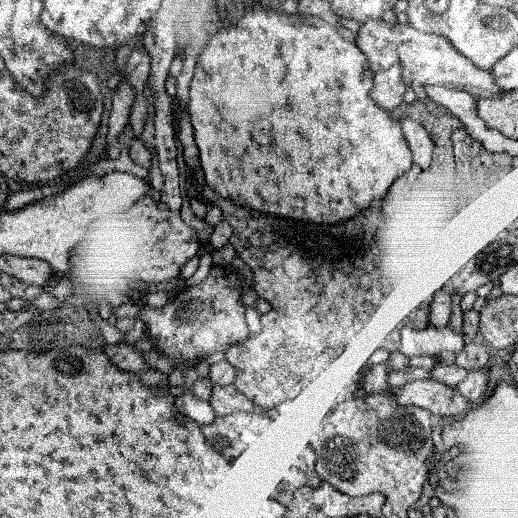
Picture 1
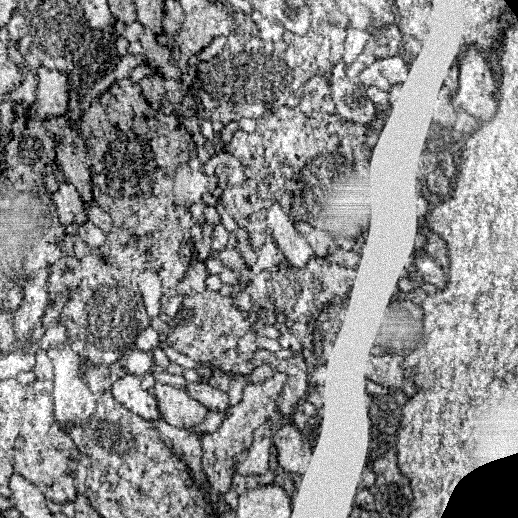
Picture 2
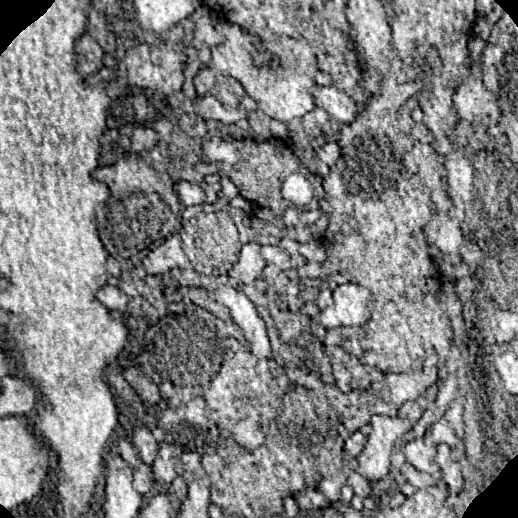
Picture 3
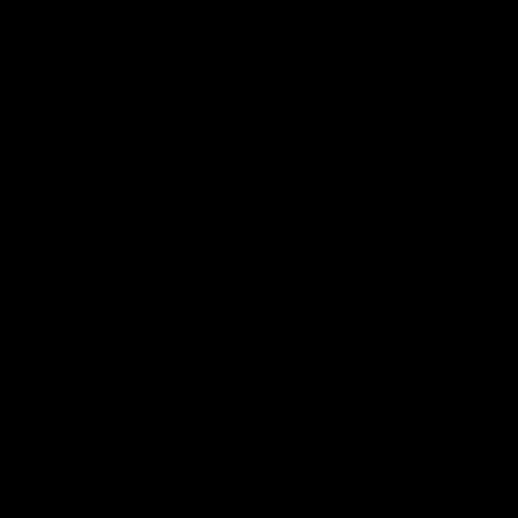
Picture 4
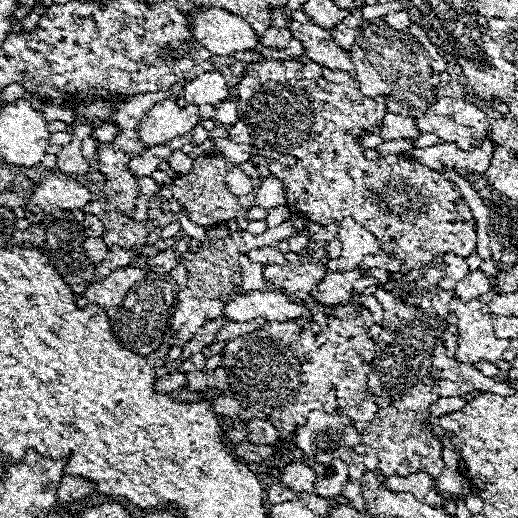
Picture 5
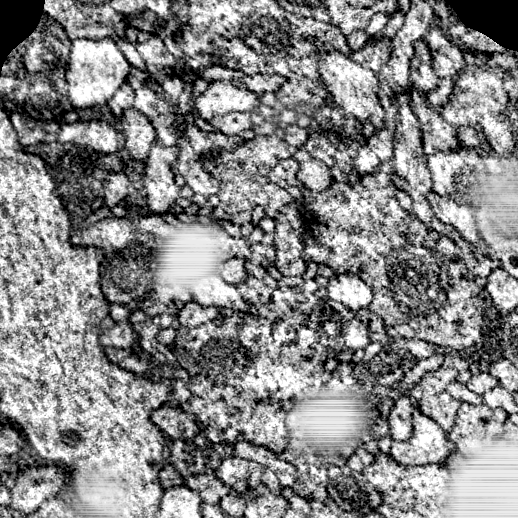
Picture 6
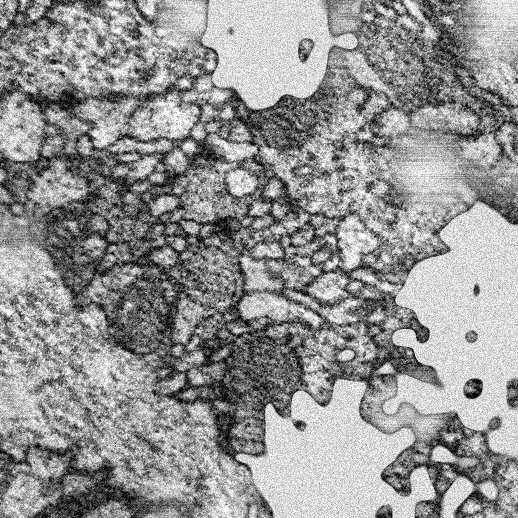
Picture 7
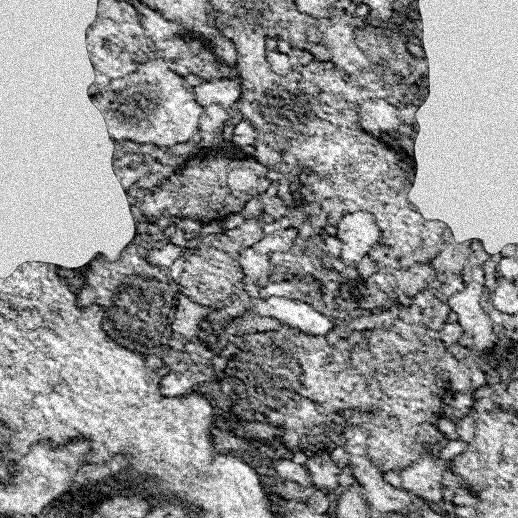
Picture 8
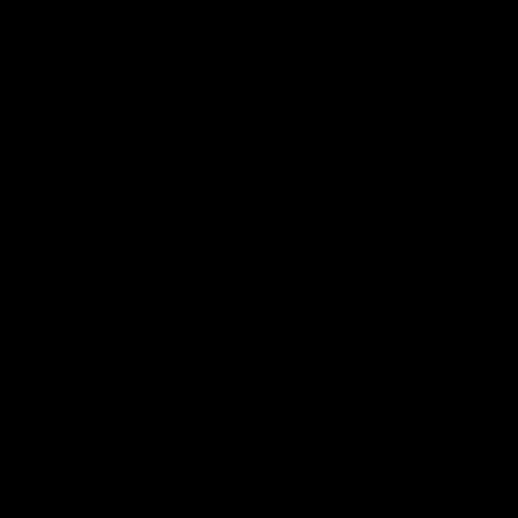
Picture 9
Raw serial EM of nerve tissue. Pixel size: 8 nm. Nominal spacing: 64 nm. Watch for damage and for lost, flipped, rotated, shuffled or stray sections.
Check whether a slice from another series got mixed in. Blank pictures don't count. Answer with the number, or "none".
1

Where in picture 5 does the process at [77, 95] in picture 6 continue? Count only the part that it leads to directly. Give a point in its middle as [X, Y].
[22, 134]

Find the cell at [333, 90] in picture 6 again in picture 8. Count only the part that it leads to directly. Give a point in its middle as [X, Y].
[177, 3]

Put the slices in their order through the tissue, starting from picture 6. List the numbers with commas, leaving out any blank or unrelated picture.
6, 2, 5, 7, 3, 8

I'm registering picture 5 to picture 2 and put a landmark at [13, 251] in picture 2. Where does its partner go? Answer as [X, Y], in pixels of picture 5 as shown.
[394, 63]

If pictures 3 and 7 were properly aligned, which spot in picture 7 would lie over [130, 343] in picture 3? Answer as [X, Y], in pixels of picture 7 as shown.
[217, 407]

